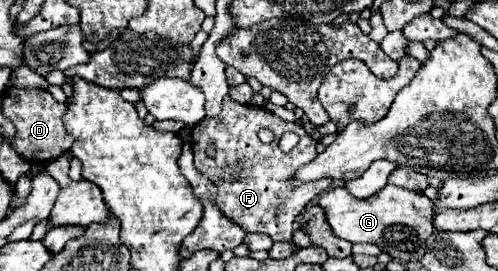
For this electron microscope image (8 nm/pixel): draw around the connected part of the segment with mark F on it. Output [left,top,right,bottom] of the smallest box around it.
[191,97,331,243]

